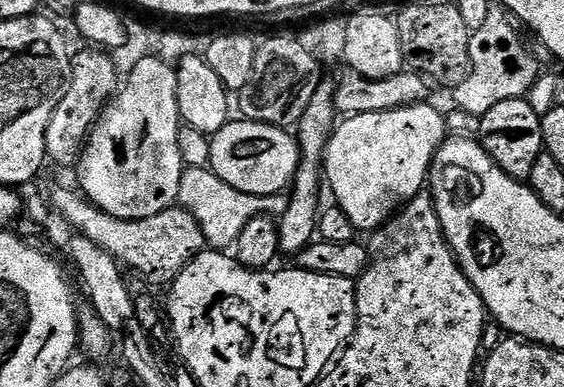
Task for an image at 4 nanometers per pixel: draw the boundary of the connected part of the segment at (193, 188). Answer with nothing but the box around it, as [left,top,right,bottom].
[177,167,287,249]

